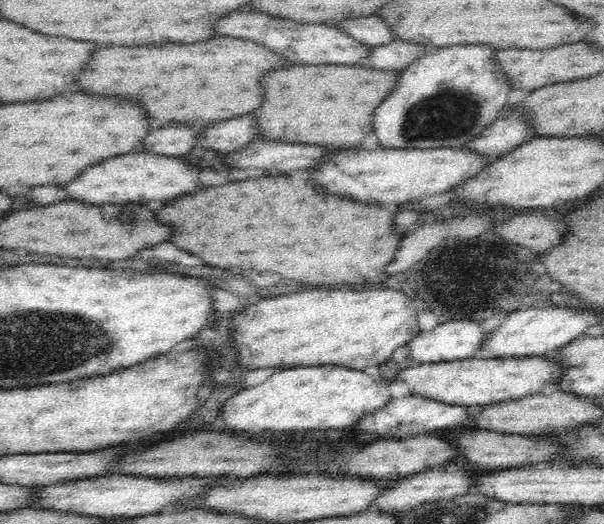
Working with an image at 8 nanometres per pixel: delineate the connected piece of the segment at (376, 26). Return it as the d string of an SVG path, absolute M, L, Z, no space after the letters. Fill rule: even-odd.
M369 16L369 18L357 18L357 20L341 20L337 22L339 29L345 31L349 36L355 38L359 43L369 46L381 46L395 41L393 28L383 22L377 16Z

